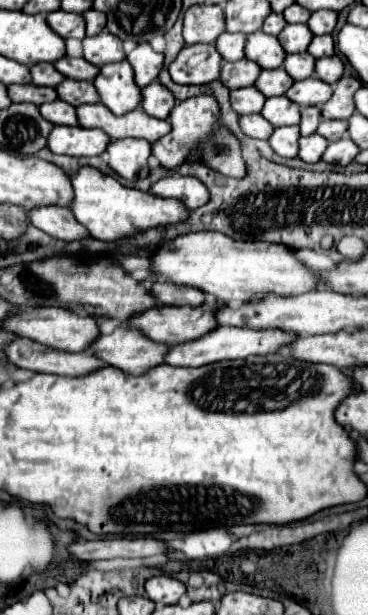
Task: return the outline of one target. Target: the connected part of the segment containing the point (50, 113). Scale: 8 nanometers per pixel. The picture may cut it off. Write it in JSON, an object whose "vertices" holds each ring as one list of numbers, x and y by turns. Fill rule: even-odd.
{"vertices":[[54,100,54,102,38,106,38,110,52,124,64,124,64,126,76,126,78,124,76,122,76,108,70,106,68,102]]}

